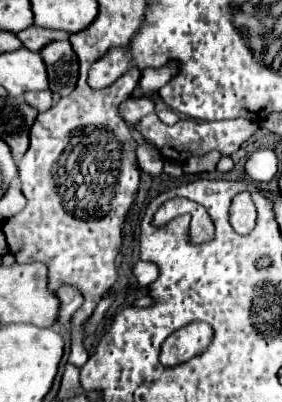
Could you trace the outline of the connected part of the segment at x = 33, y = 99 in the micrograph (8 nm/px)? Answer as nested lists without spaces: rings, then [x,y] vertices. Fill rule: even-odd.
[[[47,90],[47,92],[27,92],[27,94],[23,94],[23,98],[25,98],[25,102],[31,106],[31,108],[35,108],[37,112],[43,112],[43,110],[47,110],[47,108],[51,108],[51,92]]]

